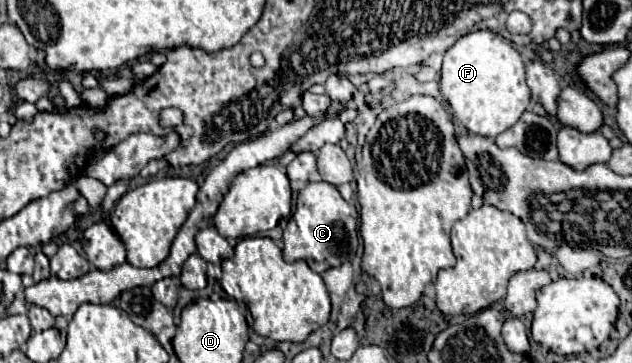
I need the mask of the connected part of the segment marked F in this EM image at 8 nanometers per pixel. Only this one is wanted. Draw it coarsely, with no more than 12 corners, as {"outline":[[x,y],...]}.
{"outline":[[489,29],[445,53],[465,129],[497,137],[531,99],[521,55]]}

